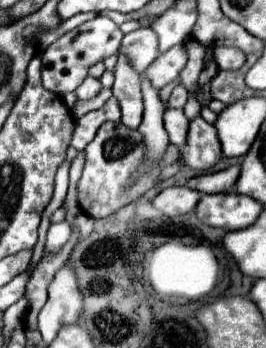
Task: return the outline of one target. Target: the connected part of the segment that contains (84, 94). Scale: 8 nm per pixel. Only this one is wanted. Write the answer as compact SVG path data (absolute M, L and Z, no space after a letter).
M88 76L88 78L82 82L82 86L76 90L76 96L78 96L78 100L90 100L90 98L94 98L98 92L100 92L100 82L98 82L96 78Z

